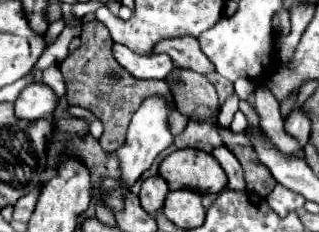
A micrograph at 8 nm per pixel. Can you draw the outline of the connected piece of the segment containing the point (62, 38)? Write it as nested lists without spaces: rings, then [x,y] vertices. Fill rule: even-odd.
[[[82,19],[74,26],[65,26],[56,41],[52,43],[36,62],[30,74],[34,74],[37,70],[43,71],[49,66],[62,62],[68,55],[68,47],[74,37],[78,37],[81,33]]]

